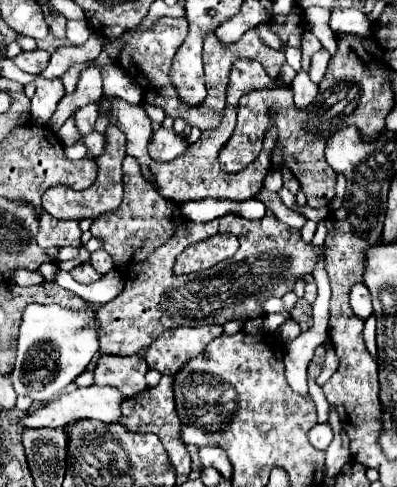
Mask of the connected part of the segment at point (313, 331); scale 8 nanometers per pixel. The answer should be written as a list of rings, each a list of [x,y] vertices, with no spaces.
[[[318,287],[316,301],[312,303],[314,307],[314,325],[306,331],[300,333],[290,345],[288,345],[288,355],[284,357],[286,363],[286,379],[290,387],[308,397],[308,385],[306,385],[306,371],[308,371],[308,361],[314,355],[314,349],[324,343],[326,339],[326,325],[328,325],[328,301],[326,301],[326,287]]]

